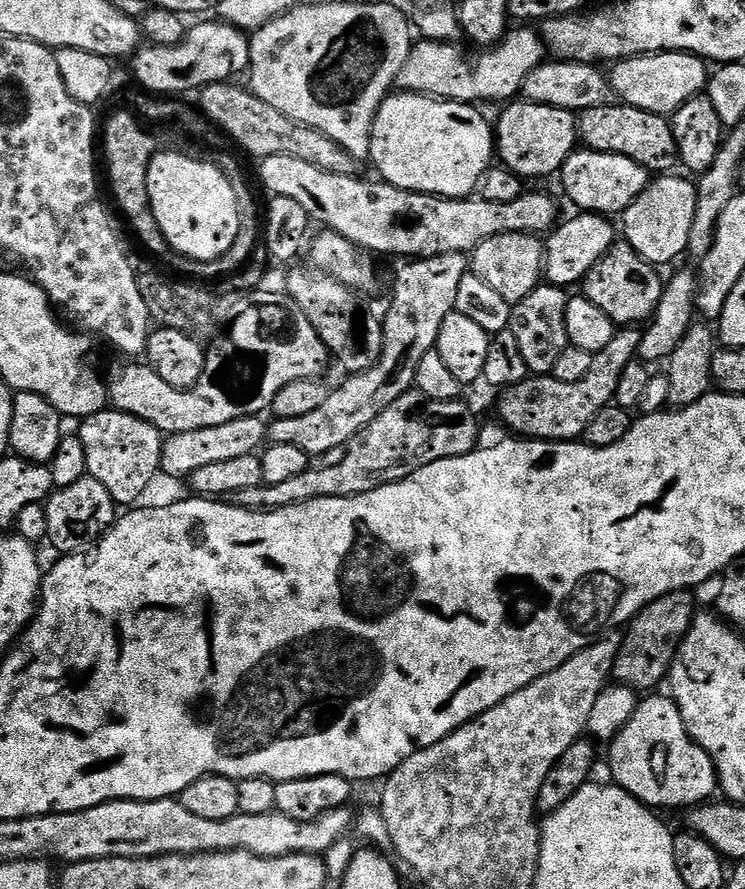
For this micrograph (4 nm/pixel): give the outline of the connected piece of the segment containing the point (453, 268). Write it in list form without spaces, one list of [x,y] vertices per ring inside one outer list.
[[[463,252],[454,254],[438,254],[430,258],[412,258],[396,272],[396,285],[392,288],[392,305],[388,308],[388,313],[382,316],[384,325],[384,348],[380,352],[380,360],[374,366],[370,366],[364,372],[358,372],[347,377],[345,384],[333,387],[328,393],[326,402],[318,406],[302,418],[282,418],[273,419],[267,425],[266,436],[271,443],[282,446],[298,446],[310,458],[321,458],[326,454],[326,450],[335,449],[337,446],[347,445],[362,430],[390,406],[390,402],[398,402],[402,394],[413,391],[418,365],[426,354],[430,354],[435,349],[438,342],[438,330],[442,330],[442,322],[446,322],[446,314],[456,311],[458,302],[458,285],[462,283],[462,278],[469,275],[470,260]]]

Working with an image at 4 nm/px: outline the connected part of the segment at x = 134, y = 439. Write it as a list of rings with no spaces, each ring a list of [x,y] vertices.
[[[115,410],[83,417],[79,424],[78,435],[86,449],[88,475],[110,490],[110,498],[117,506],[135,505],[160,472],[165,437],[150,422]]]

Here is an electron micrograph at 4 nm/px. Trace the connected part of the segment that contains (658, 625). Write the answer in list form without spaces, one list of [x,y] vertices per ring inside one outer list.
[[[691,591],[671,592],[645,606],[631,620],[624,632],[624,641],[618,650],[616,664],[612,667],[612,676],[619,683],[627,684],[637,690],[656,690],[672,671],[672,659],[680,650],[680,644],[696,617],[698,605]]]

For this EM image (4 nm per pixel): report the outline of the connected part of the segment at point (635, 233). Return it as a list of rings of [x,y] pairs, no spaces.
[[[657,175],[648,183],[646,190],[642,190],[642,194],[638,194],[638,198],[634,198],[632,205],[622,213],[622,220],[624,220],[624,228],[622,224],[623,239],[647,264],[657,266],[672,264],[680,255],[683,257],[688,251],[690,229],[694,226],[694,214],[696,213],[696,184],[693,181],[688,181],[687,175],[684,175],[685,177],[676,175]]]

